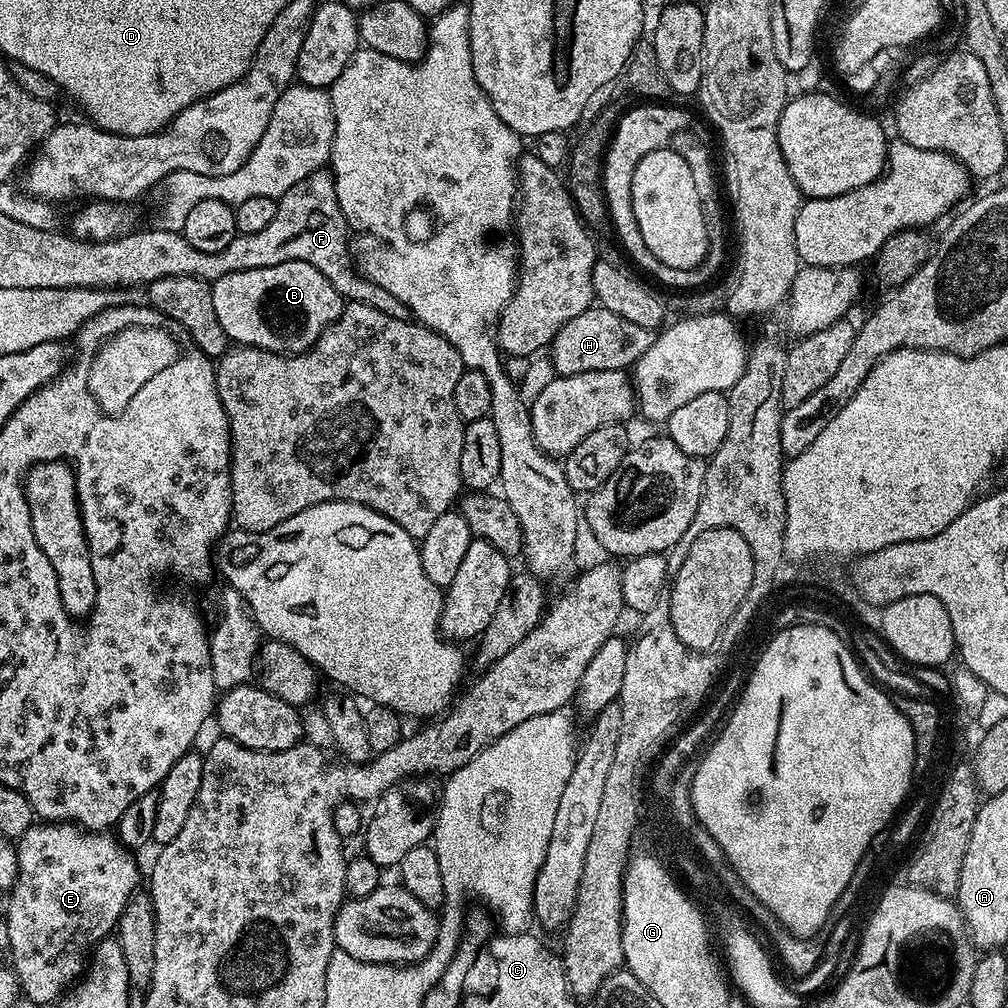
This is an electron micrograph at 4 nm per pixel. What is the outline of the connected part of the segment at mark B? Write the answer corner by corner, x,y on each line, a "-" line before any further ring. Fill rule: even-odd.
282,262
278,266
262,266
258,270
238,270
211,281
214,298
214,314
218,314
218,326
226,330
233,345
245,348
261,348
267,352
299,354
308,351
325,328
340,317
346,303
343,296
330,286
321,272
306,262

